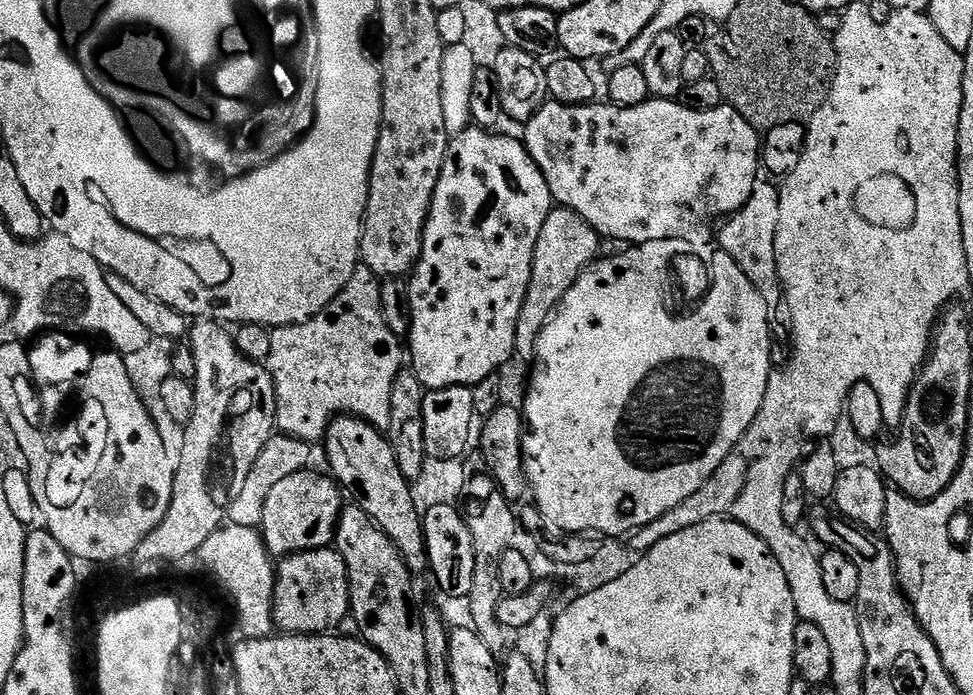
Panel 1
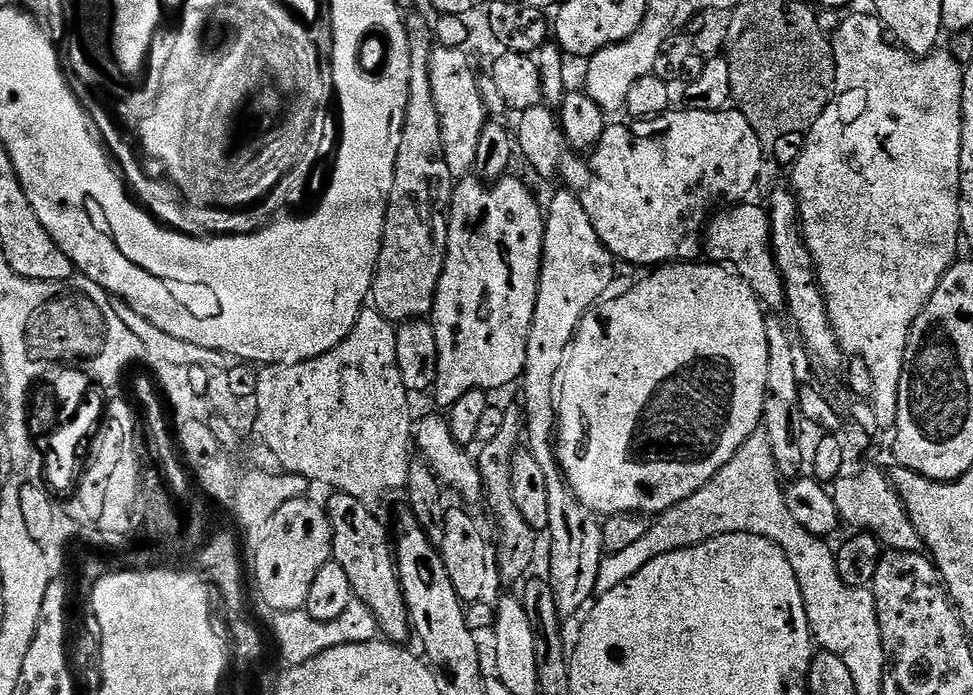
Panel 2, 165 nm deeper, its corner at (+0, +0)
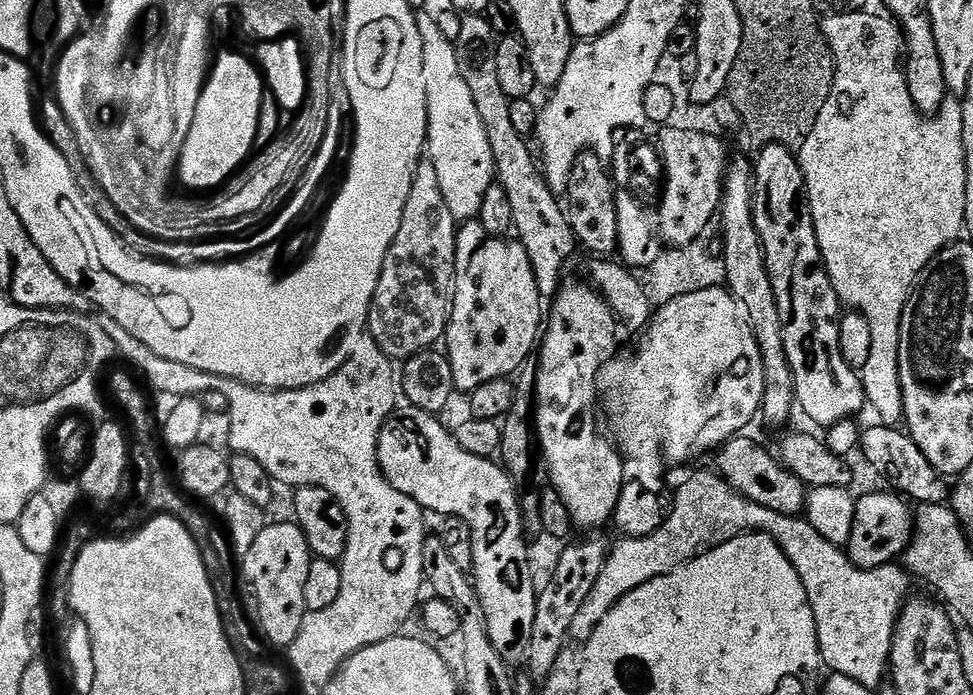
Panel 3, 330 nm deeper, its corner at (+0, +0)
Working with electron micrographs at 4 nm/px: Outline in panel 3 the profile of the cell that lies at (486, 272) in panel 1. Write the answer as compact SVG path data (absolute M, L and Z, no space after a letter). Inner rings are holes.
M464 222L456 234L456 293L452 295L452 318L446 333L446 355L453 370L455 391L470 394L486 382L511 377L533 355L542 336L542 297L534 282L534 266L516 238L483 238L479 223Z

